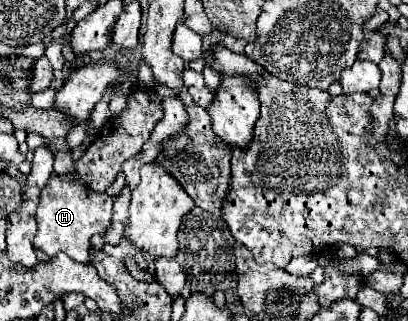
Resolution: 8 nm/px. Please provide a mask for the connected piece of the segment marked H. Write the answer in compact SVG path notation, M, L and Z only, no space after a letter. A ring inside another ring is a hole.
M52 176L52 180L44 186L36 222L38 232L32 238L34 248L46 252L50 258L54 258L58 252L68 254L72 260L86 264L90 258L90 238L94 234L106 232L112 218L112 202L114 200L108 194L92 192L82 186L76 178L70 176Z

